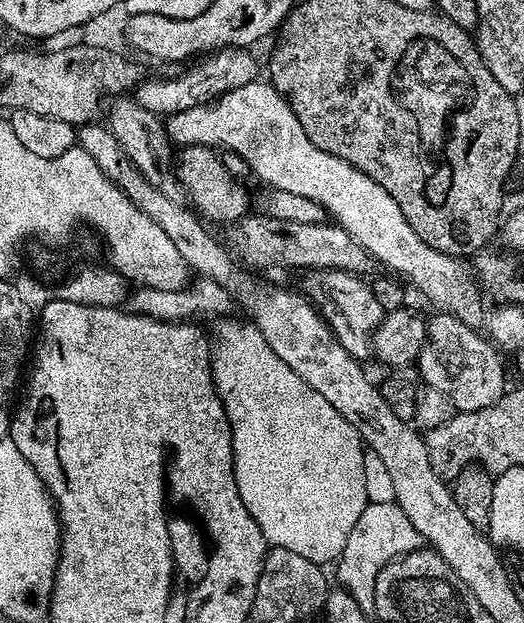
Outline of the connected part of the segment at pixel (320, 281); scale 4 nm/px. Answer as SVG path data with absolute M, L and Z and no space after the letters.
M321 269L309 284L303 288L310 303L321 312L325 324L333 330L333 336L359 361L370 358L373 349L373 335L386 312L379 305L372 286L362 276L352 275L346 271Z

